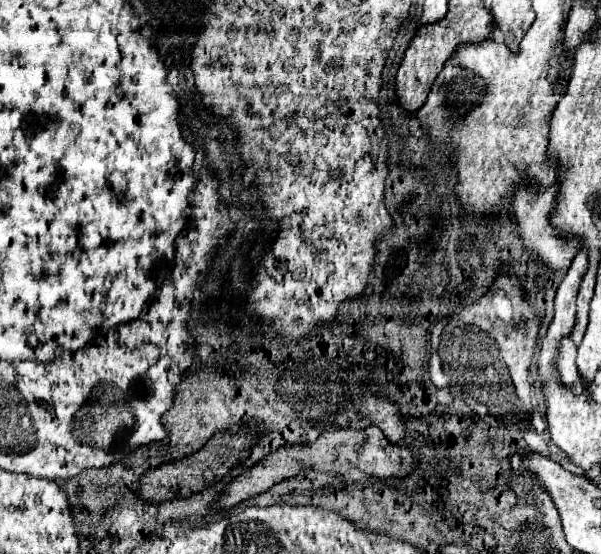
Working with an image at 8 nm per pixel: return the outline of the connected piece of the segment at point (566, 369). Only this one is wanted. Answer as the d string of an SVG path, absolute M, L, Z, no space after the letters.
M566 336L562 338L558 350L556 350L556 372L560 376L560 382L570 388L574 394L584 394L584 382L582 376L576 368L576 346L572 344L572 340Z

